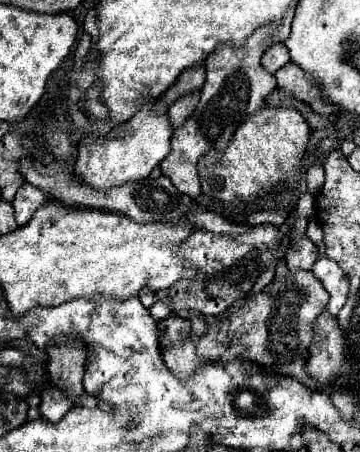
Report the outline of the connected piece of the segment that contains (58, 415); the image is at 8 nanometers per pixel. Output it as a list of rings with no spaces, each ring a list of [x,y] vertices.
[[[56,386],[44,388],[40,392],[40,414],[44,420],[58,422],[72,406],[74,406],[72,400],[68,396],[64,396],[60,390],[56,390]]]

